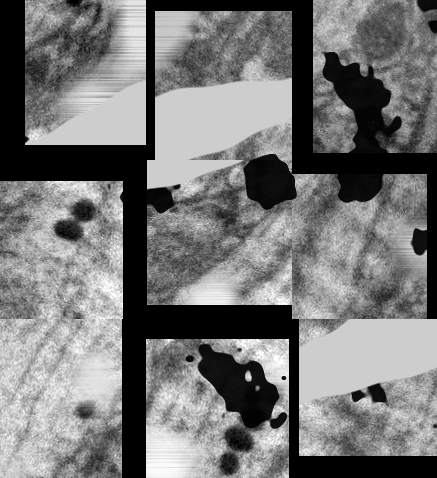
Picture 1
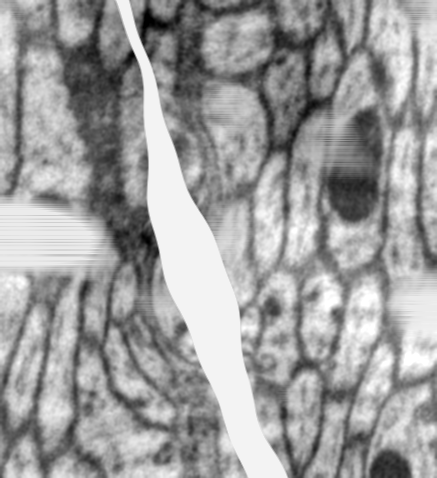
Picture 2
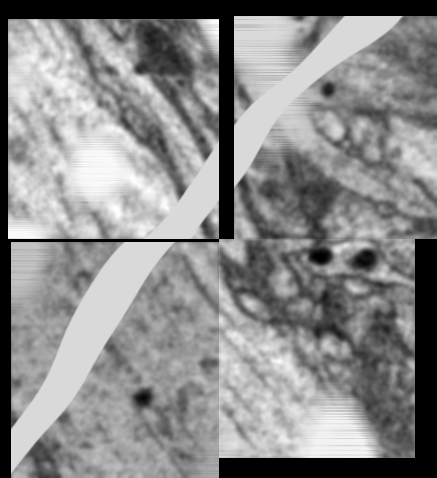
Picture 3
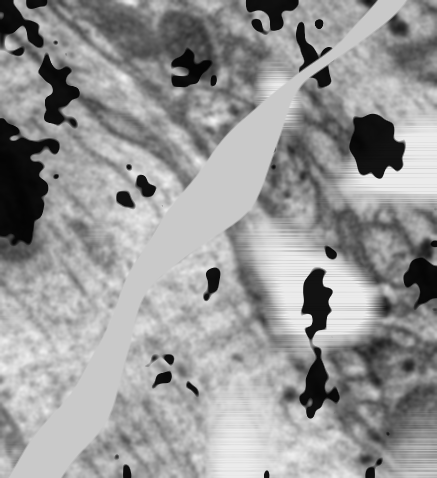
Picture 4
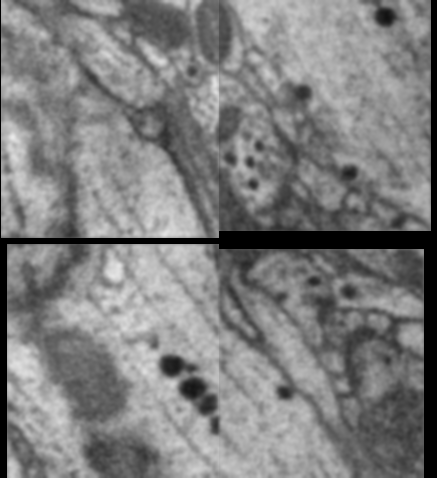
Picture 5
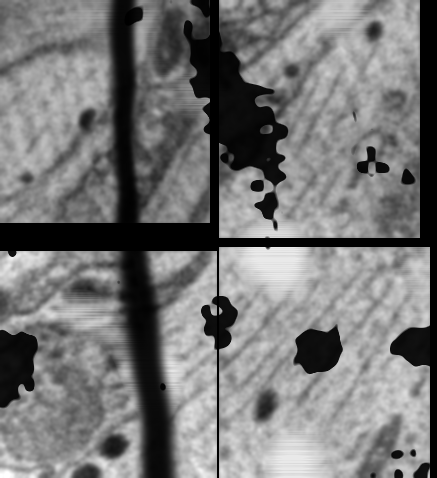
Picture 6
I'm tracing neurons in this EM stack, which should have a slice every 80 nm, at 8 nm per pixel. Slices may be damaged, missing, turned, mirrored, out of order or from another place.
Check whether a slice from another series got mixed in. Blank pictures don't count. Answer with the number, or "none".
2

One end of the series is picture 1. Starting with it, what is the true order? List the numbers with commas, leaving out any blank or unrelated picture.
1, 5, 4, 6, 3

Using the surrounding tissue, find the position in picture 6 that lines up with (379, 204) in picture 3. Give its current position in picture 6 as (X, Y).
(106, 151)

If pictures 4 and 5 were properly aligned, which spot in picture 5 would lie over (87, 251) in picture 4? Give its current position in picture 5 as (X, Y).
(92, 272)

